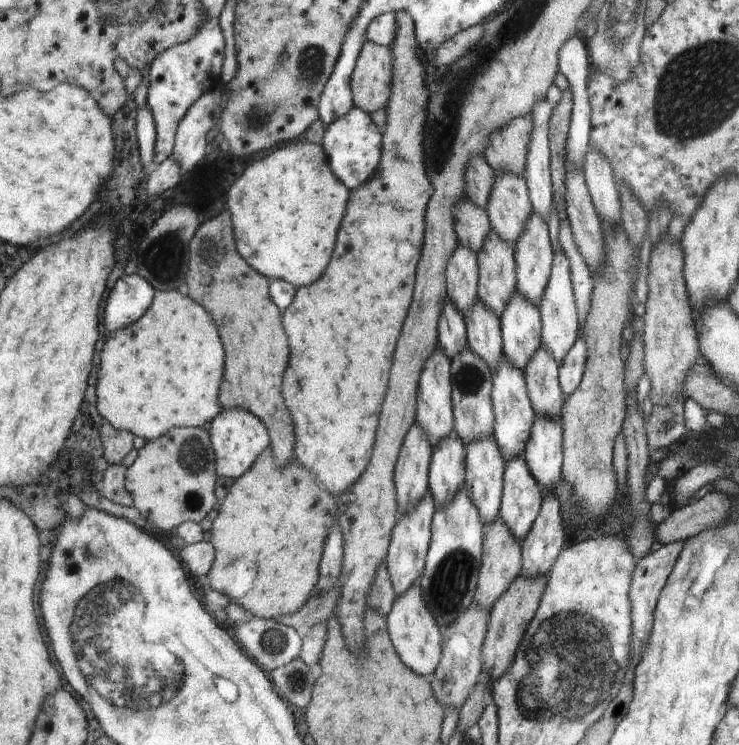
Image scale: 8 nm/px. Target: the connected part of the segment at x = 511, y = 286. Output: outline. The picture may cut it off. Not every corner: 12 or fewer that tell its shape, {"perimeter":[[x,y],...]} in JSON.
{"perimeter":[[491,231],[478,301],[500,318],[517,291],[516,254]]}

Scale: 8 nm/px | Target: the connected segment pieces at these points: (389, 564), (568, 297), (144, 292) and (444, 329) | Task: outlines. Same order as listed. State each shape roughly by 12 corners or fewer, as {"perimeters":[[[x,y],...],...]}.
{"perimeters":[[[436,502],[398,513],[386,570],[395,598],[425,572]],[[554,252],[549,286],[538,304],[542,345],[560,366],[579,324],[570,270]],[[124,274],[104,308],[108,332],[142,318],[156,292]],[[449,302],[442,312],[440,347],[451,361],[467,347],[466,324]]]}

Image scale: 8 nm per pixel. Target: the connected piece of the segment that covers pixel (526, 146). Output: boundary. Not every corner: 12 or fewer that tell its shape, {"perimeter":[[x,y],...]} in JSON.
{"perimeter":[[531,115],[494,132],[483,156],[494,172],[525,177]]}

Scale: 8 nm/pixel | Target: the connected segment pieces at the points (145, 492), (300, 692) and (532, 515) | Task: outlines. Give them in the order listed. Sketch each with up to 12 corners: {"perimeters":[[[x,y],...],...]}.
{"perimeters":[[[174,427],[125,473],[160,532],[216,504],[209,432]],[[300,658],[270,674],[297,708],[310,703],[318,668]],[[522,457],[506,464],[499,519],[524,540],[545,491]]]}

